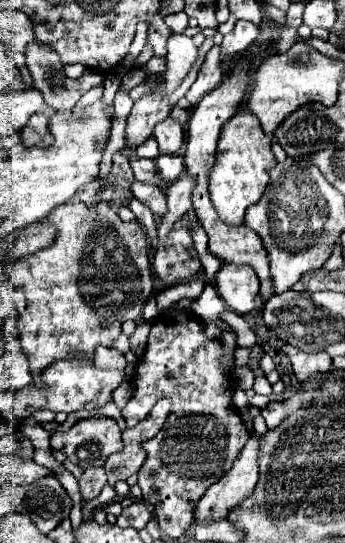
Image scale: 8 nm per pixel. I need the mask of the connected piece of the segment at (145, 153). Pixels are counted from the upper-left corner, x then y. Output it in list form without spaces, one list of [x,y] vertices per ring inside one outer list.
[[[150,136],[146,142],[142,142],[138,148],[136,148],[136,152],[138,152],[138,156],[142,156],[142,158],[156,158],[160,152],[158,152],[158,146],[156,146],[156,140]]]

